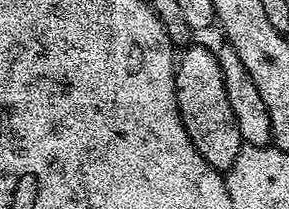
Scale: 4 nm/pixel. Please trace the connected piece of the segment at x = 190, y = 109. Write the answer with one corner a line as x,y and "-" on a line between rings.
199,43
187,46
181,53
184,54
181,57
179,54
176,61
176,98
186,135
190,135
190,143
194,143
198,155
202,155
202,159
206,159
210,167
227,171
234,159
238,159
242,142
234,111
230,111
230,99
226,99
222,67
216,53
203,49

